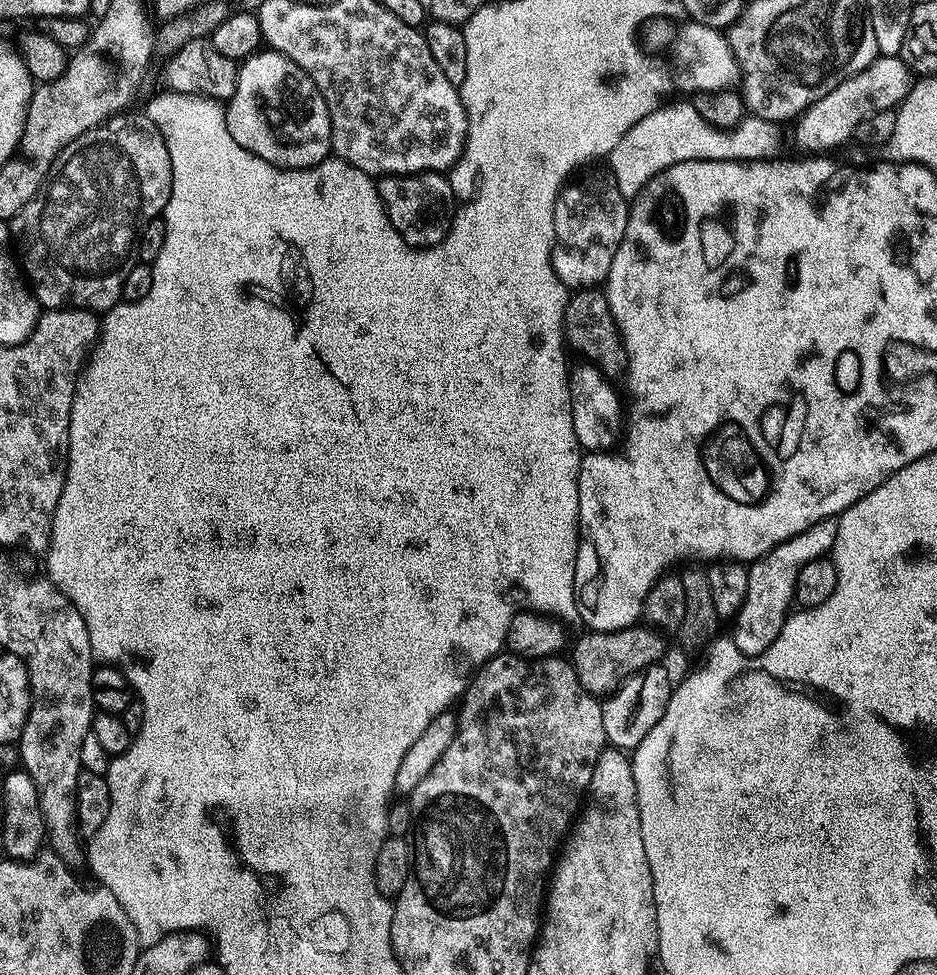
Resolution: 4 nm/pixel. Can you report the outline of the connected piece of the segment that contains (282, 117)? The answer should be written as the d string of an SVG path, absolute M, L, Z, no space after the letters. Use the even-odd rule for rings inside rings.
M261 50L248 56L239 65L236 89L226 101L224 121L228 127L227 132L234 137L234 142L238 142L238 146L279 168L313 168L329 159L332 152L332 127L324 96L310 74L306 74L302 66L280 52Z

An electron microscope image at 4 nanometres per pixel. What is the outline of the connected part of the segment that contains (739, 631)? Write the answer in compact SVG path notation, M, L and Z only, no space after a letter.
M819 520L814 522L814 526L802 530L802 534L774 546L774 550L770 550L759 560L751 561L746 598L734 617L736 625L730 632L730 639L736 643L738 650L742 650L742 654L760 656L768 649L770 642L778 638L794 604L798 570L802 570L806 562L827 557L834 546L834 538L838 538L836 520Z

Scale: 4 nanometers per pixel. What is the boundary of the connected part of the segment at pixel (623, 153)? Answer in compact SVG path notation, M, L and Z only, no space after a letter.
M687 99L672 103L661 104L658 110L646 114L642 122L630 126L630 130L622 134L622 142L618 142L618 146L614 146L610 153L610 175L618 182L618 190L622 190L629 202L635 200L659 172L678 162L751 162L770 160L777 155L775 152L780 146L780 132L773 121L748 114L738 126L725 130L710 126Z

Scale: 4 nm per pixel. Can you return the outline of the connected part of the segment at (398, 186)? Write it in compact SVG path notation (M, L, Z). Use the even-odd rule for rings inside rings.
M414 172L411 176L379 177L378 187L386 214L411 248L434 248L441 244L452 229L454 215L452 184L447 175L438 172Z

